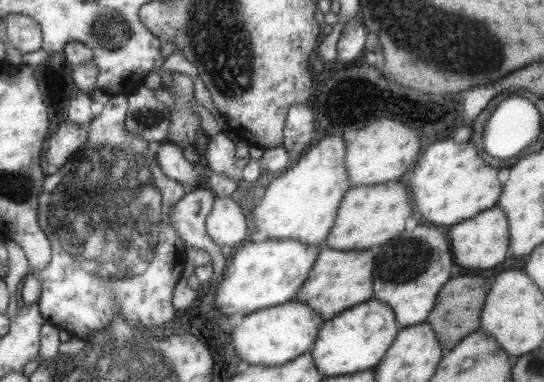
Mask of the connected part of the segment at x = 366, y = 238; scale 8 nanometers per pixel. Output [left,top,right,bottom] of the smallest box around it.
[326,182,413,251]

